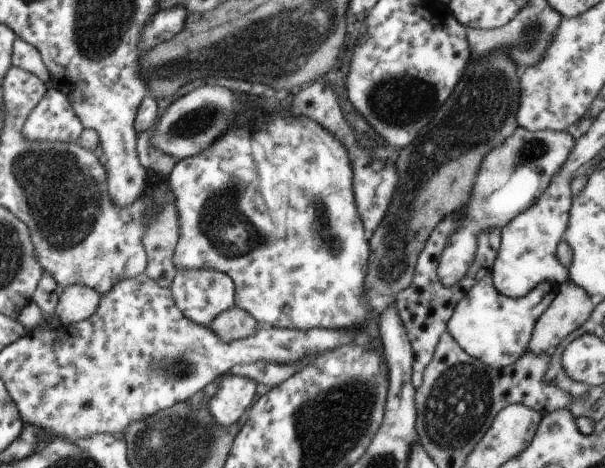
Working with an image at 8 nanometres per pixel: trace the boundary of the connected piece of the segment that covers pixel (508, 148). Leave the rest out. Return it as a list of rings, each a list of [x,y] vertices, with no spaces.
[[[518,126],[506,141],[502,141],[482,159],[470,199],[458,209],[458,217],[452,218],[452,224],[446,229],[445,247],[436,269],[442,287],[450,289],[466,277],[476,257],[478,235],[494,227],[504,228],[516,215],[527,211],[538,200],[554,173],[558,173],[566,163],[575,143],[576,140],[567,131],[528,131]]]

